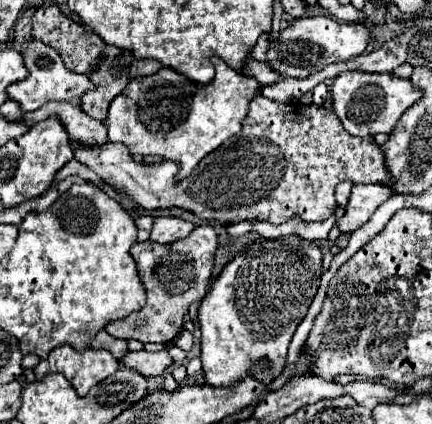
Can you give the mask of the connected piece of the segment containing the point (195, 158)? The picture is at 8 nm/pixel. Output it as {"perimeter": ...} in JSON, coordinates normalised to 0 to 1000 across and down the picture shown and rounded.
{"perimeter":[[[493,132],[493,156],[498,184],[475,203],[442,193],[400,160],[373,160],[350,179],[303,184],[248,259],[243,297],[252,302],[252,330],[294,340],[303,363],[363,363],[382,377],[410,377],[419,382],[414,420],[438,415],[470,368],[558,311],[576,241],[604,212],[590,184],[539,165],[507,132]]]}

